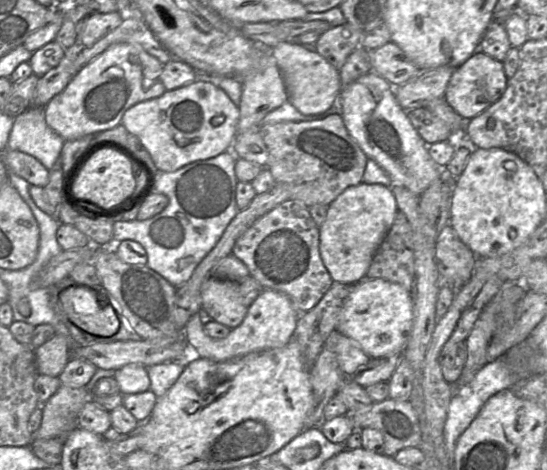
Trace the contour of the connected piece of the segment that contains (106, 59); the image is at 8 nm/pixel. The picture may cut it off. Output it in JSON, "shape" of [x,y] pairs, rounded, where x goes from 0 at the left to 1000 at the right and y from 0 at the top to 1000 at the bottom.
{"shape":[[[210,91],[179,121],[152,140],[122,183],[80,228],[86,266],[119,300],[146,291],[170,291],[181,281],[221,264],[223,247],[239,226],[293,206],[303,189],[293,168],[298,136],[256,98],[239,91]]]}

